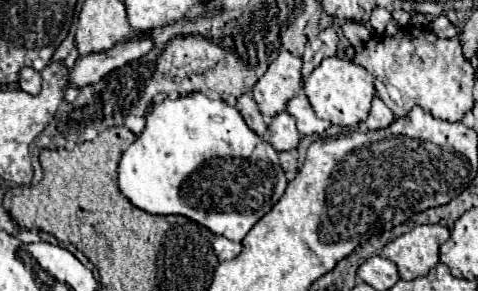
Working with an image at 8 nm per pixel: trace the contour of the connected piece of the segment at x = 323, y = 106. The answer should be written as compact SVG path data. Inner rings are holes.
M329 57L329 59L323 59L303 79L303 89L319 119L325 119L339 127L357 127L357 123L365 121L369 115L371 99L375 97L373 81L375 81L373 75L367 73L361 65L339 57Z

